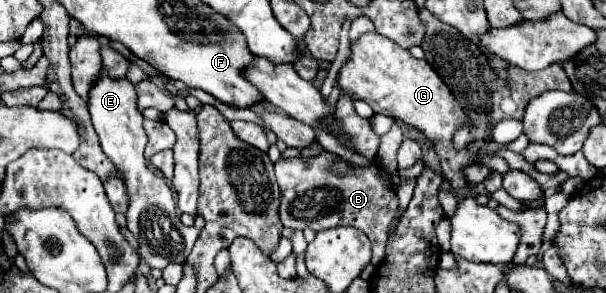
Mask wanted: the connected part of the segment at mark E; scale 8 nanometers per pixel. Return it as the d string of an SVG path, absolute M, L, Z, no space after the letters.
M100 71L98 81L94 81L94 87L88 93L88 111L92 117L92 125L100 137L102 151L116 163L118 171L124 175L124 183L130 197L126 221L128 229L136 235L140 243L140 257L150 267L164 269L170 261L186 261L200 235L200 227L184 227L180 223L172 189L162 177L148 169L144 159L144 147L148 137L142 127L142 113L138 111L136 99L136 89L128 79L112 79L106 71Z

